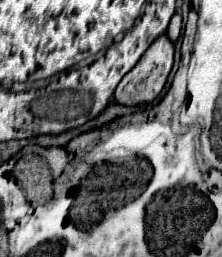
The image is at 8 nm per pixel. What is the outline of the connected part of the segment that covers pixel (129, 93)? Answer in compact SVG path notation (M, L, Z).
M159 35L143 53L143 59L121 79L115 89L115 101L123 105L137 105L153 101L173 67L173 43L167 35Z

